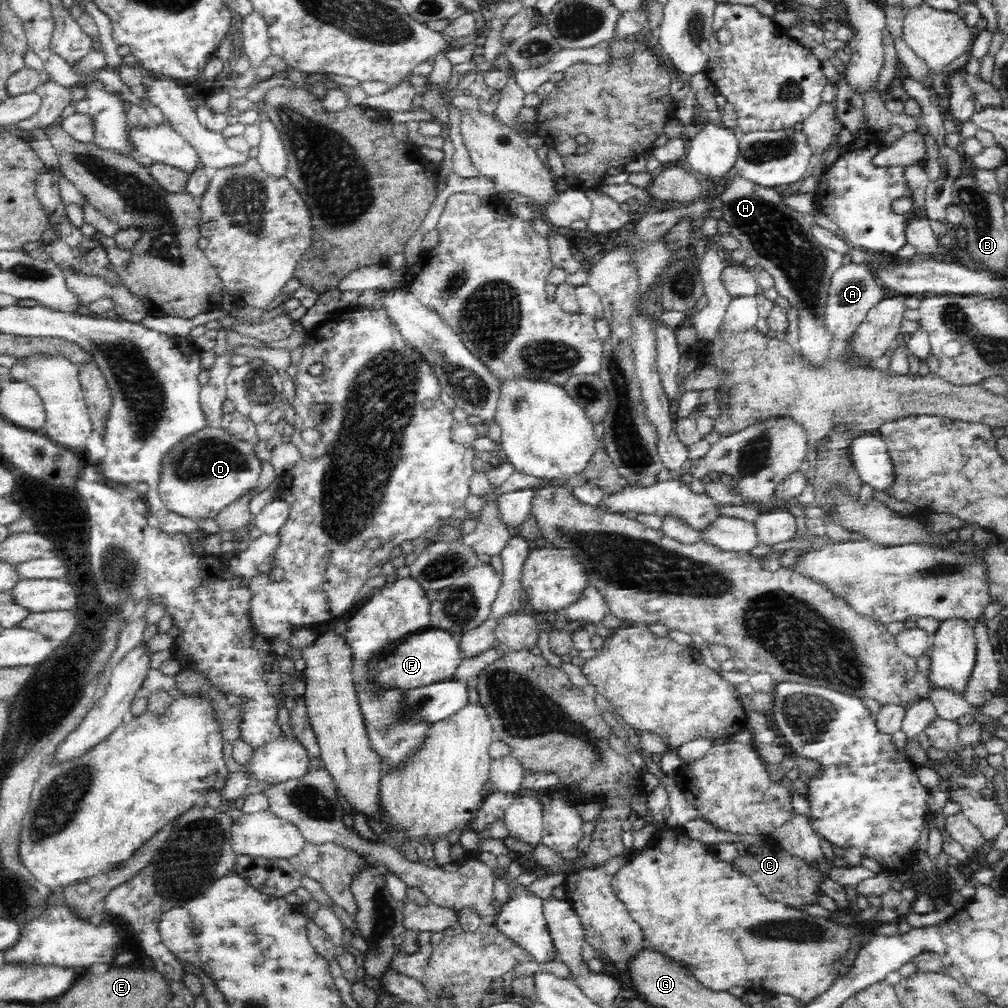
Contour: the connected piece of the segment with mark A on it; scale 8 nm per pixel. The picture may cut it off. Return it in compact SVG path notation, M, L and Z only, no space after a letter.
M849 260L831 276L826 304L822 313L823 327L832 342L849 340L856 327L864 320L870 308L889 294L876 282L870 267Z

